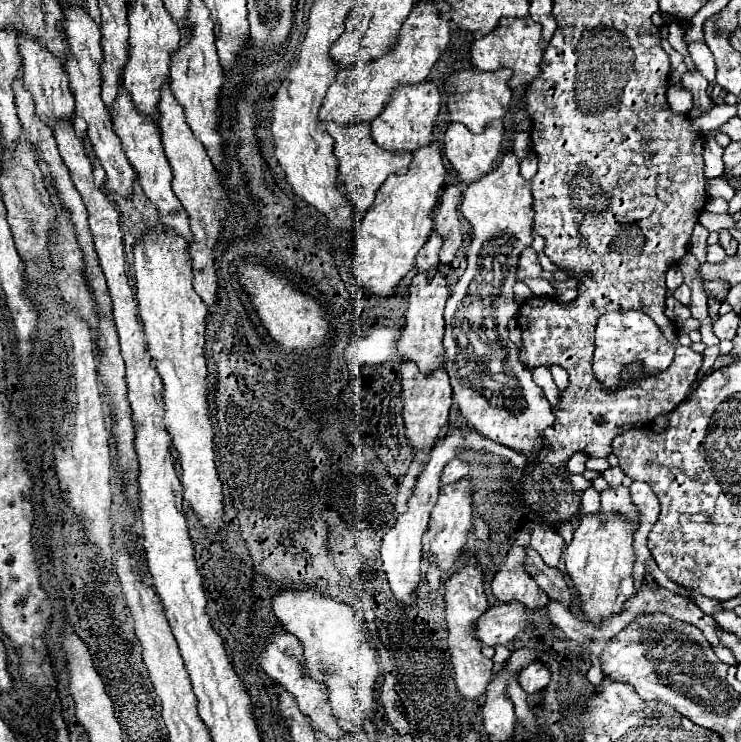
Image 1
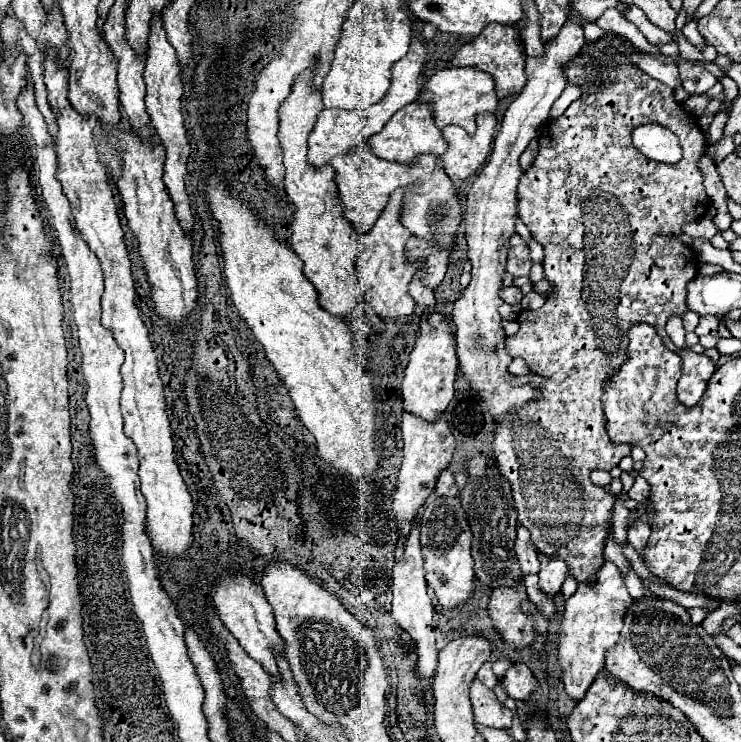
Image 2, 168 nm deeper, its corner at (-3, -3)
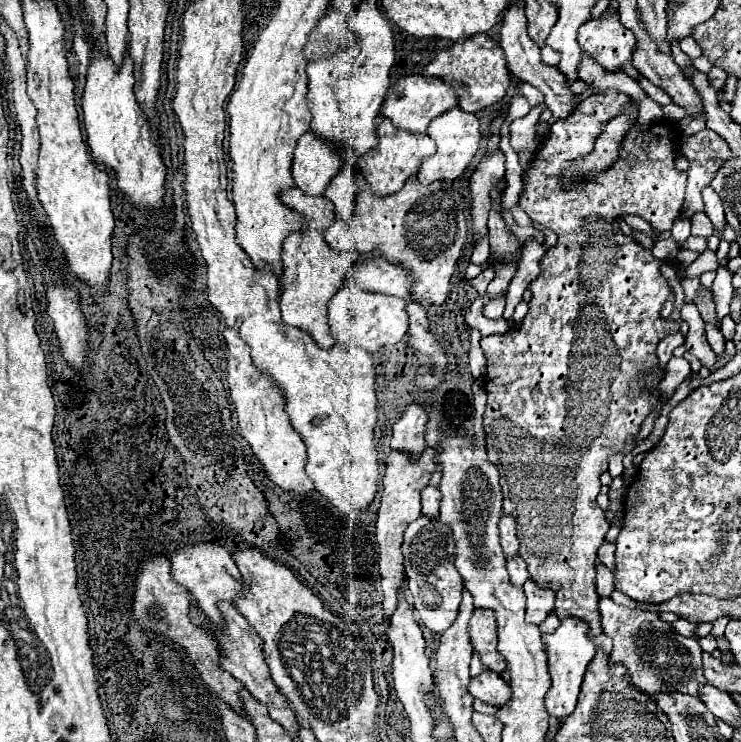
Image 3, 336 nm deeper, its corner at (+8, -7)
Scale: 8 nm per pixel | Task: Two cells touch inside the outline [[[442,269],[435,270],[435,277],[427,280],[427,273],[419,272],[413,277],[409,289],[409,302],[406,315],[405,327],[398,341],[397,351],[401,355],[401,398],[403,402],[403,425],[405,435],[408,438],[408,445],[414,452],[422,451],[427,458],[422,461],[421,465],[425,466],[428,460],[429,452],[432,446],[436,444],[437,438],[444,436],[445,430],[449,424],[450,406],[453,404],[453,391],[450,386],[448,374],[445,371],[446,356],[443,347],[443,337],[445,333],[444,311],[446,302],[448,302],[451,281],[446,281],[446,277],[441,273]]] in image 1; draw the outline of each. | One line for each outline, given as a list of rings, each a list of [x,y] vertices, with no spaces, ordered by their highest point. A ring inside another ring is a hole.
[[[442,269],[435,270],[435,277],[431,281],[427,280],[427,273],[419,272],[413,277],[409,287],[409,298],[407,298],[409,304],[405,315],[405,327],[403,327],[397,346],[401,360],[416,364],[419,371],[425,376],[430,376],[432,372],[445,368],[446,365],[443,347],[444,311],[450,294],[451,281],[448,285],[448,281],[441,271]]]
[[[402,361],[400,366],[401,373],[401,398],[403,402],[403,425],[405,435],[408,438],[408,445],[414,450],[414,452],[422,451],[427,458],[422,461],[421,465],[425,466],[425,462],[428,460],[429,452],[432,446],[436,444],[437,438],[444,436],[445,430],[442,431],[442,427],[446,429],[449,424],[450,406],[453,404],[453,391],[450,386],[450,380],[445,368],[440,368],[435,372],[432,372],[430,376],[425,376],[419,371],[418,366],[411,361]]]

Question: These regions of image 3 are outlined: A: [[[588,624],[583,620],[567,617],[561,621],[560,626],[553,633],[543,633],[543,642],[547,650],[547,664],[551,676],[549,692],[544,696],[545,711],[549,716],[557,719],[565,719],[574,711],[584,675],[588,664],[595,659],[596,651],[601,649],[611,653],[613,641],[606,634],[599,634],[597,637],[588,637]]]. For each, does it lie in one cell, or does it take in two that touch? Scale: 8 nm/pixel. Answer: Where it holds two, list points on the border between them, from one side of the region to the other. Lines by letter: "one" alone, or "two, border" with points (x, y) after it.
A: one

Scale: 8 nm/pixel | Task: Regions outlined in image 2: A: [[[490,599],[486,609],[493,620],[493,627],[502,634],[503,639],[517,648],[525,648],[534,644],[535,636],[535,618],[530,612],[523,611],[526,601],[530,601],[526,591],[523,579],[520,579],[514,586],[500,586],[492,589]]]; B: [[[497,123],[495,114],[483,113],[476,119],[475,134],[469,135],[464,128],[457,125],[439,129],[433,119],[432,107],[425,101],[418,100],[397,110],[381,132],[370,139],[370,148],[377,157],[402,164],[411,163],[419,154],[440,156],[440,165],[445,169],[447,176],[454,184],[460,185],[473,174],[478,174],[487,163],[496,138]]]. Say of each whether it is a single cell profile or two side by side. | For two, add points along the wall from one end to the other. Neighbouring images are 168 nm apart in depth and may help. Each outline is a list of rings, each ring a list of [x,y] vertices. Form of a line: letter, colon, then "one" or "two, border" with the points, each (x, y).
A: one
B: two, border (442, 129), (441, 135), (447, 146), (440, 157)

